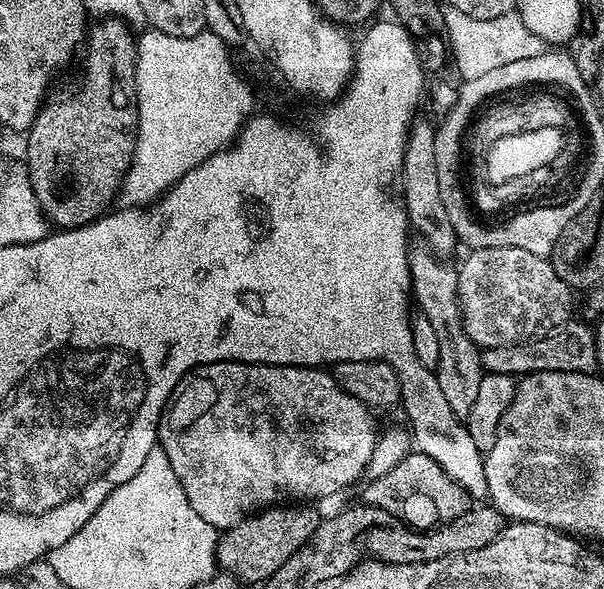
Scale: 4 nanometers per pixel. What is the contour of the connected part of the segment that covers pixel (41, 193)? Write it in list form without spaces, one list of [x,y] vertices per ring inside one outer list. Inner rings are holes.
[[[104,18],[96,21],[88,29],[85,39],[85,49],[83,54],[83,75],[79,78],[79,87],[76,88],[73,94],[69,94],[63,90],[60,94],[52,93],[50,97],[43,103],[42,110],[35,117],[35,123],[31,129],[26,131],[27,138],[27,165],[25,171],[28,174],[29,180],[32,182],[33,192],[36,193],[36,201],[43,209],[43,214],[47,218],[48,223],[52,227],[59,230],[77,230],[81,226],[88,226],[91,222],[96,222],[98,218],[102,218],[108,213],[107,206],[116,201],[119,196],[119,190],[122,188],[123,178],[127,174],[127,169],[130,167],[131,157],[134,156],[134,144],[137,140],[138,130],[138,97],[137,97],[137,80],[135,79],[135,51],[136,51],[136,35],[133,33],[132,27],[128,26],[121,18]]]

